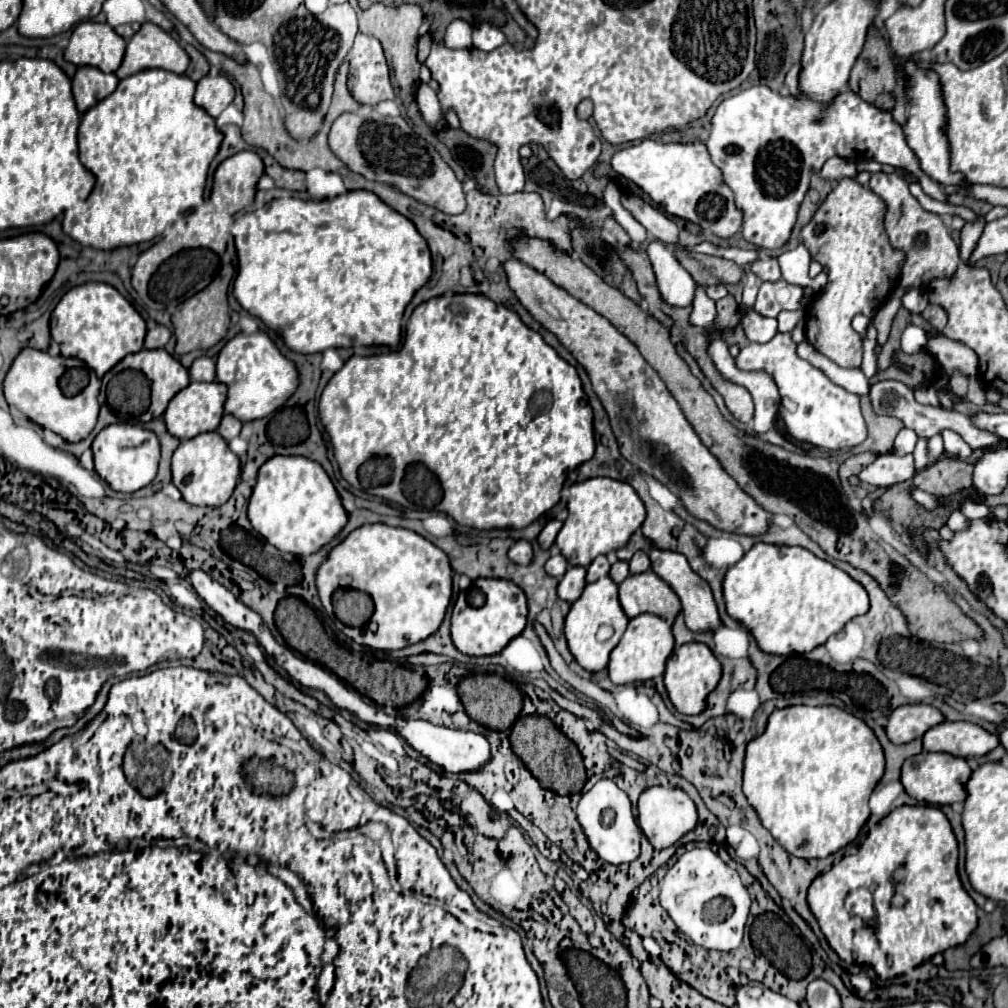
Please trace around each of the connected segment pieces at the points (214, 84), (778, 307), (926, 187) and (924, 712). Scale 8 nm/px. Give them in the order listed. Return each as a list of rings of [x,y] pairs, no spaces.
[[[203,77],[197,81],[195,91],[195,105],[203,107],[211,117],[219,117],[219,113],[233,101],[235,87],[229,83],[227,77]]]
[[[783,279],[779,281],[765,281],[759,287],[759,295],[755,301],[755,311],[763,317],[777,317],[783,309],[799,309],[801,307],[801,295],[803,289],[797,285],[791,285]]]
[[[921,175],[921,183],[919,183],[919,185],[923,187],[923,191],[925,191],[927,195],[931,195],[933,199],[945,203],[945,193],[941,193],[941,185],[937,185],[937,183],[929,183],[929,179],[925,179],[925,175]]]
[[[917,703],[917,705],[899,707],[897,711],[893,711],[885,729],[887,729],[887,737],[893,743],[903,745],[913,739],[921,739],[925,735],[925,731],[941,725],[943,721],[945,721],[945,717],[937,707]]]

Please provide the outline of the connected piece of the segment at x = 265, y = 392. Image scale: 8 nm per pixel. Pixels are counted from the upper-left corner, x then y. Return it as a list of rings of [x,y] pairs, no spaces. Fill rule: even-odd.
[[[267,333],[233,337],[217,355],[217,381],[229,387],[225,401],[225,413],[231,413],[239,421],[255,421],[271,415],[287,403],[287,399],[299,387],[299,373],[293,361],[281,355]]]

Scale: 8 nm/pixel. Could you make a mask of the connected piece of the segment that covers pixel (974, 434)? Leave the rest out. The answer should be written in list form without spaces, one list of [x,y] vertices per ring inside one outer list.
[[[881,381],[881,383],[875,383],[871,387],[871,405],[873,405],[873,411],[877,415],[891,415],[891,417],[901,419],[907,429],[911,429],[911,431],[917,433],[917,437],[931,439],[935,433],[951,429],[951,431],[959,433],[963,437],[963,441],[971,449],[981,449],[981,447],[995,445],[995,443],[1001,441],[1001,437],[997,437],[995,433],[983,431],[981,427],[977,427],[975,423],[971,423],[971,419],[967,415],[961,415],[957,411],[947,411],[947,409],[941,409],[941,407],[927,407],[927,405],[917,403],[915,397],[913,397],[913,391],[905,383],[901,383],[901,381]]]

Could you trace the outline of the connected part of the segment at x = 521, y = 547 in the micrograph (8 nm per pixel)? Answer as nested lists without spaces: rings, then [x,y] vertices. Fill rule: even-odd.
[[[517,541],[509,549],[509,559],[515,561],[517,565],[527,565],[533,559],[533,547],[529,541]]]

